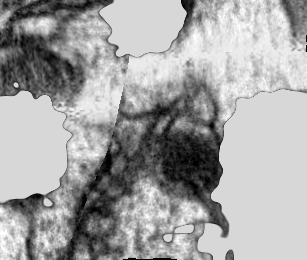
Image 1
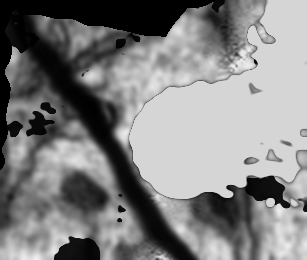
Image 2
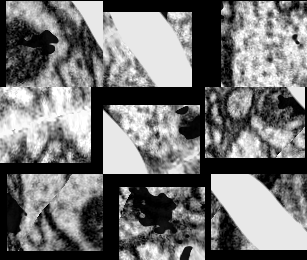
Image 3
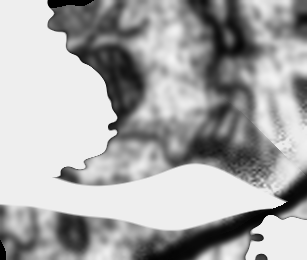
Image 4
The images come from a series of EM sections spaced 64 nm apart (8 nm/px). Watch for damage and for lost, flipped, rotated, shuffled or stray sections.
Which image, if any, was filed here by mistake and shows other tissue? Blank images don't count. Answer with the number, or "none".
3

